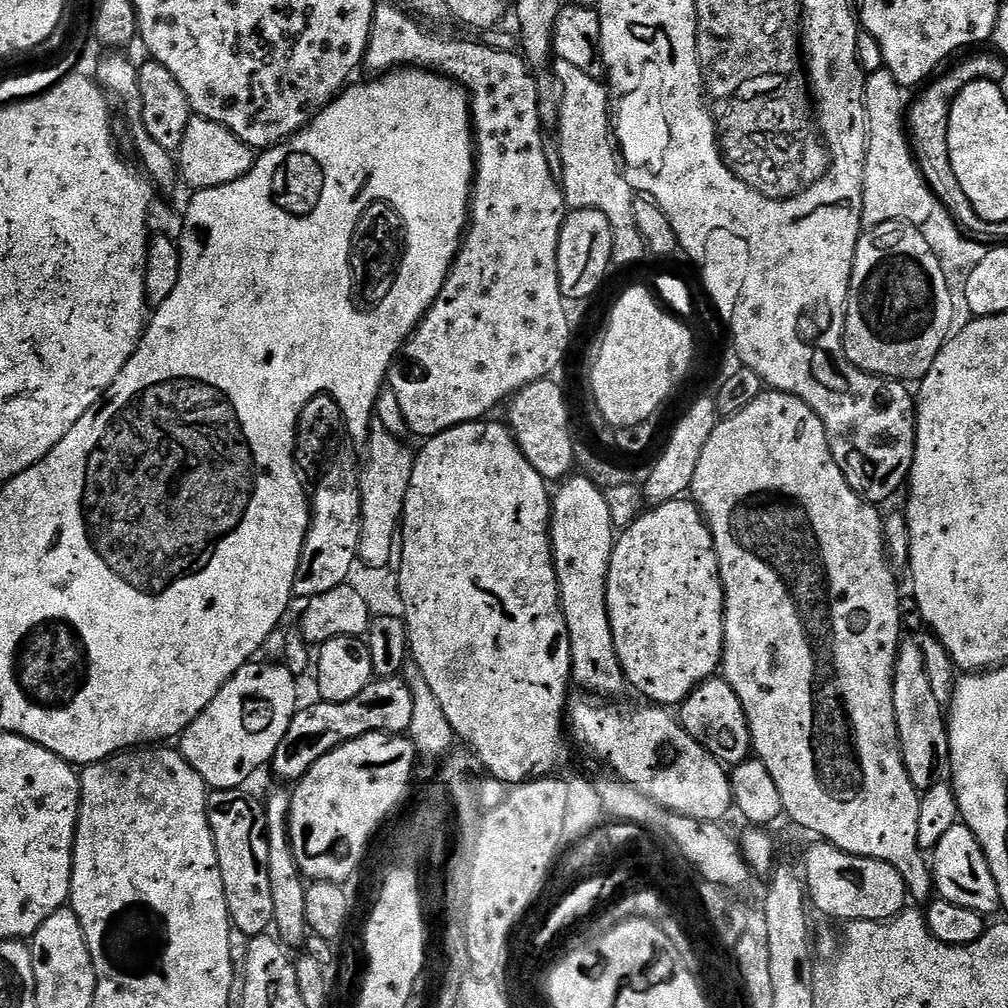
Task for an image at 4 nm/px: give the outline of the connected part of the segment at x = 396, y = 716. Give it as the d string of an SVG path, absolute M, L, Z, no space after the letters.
M386 676L373 679L371 684L358 694L358 698L350 698L350 702L326 704L315 702L309 708L301 707L296 717L290 722L290 730L286 730L286 738L278 746L270 761L270 769L280 780L295 782L302 779L326 754L330 754L339 746L354 738L362 738L371 732L404 734L409 731L414 711L414 698L407 679L400 676Z

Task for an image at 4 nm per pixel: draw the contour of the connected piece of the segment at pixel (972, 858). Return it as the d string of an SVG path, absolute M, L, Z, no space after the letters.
M963 822L950 826L950 830L942 834L942 842L938 842L938 846L931 849L930 867L932 882L939 899L979 912L985 918L991 917L991 912L1001 911L998 886L986 862L986 854L978 838L974 838L974 834Z

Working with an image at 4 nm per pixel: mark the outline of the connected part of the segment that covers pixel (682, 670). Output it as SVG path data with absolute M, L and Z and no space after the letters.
M691 499L671 500L657 508L641 511L633 523L615 537L608 571L608 617L625 681L631 687L633 684L648 699L645 701L656 706L679 706L683 704L684 699L691 694L697 684L713 679L717 675L724 658L724 587L720 581L720 567L716 557L716 547L712 541L712 531L705 524L699 508Z

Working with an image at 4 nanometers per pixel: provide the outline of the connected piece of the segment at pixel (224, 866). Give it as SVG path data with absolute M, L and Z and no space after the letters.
M222 788L208 797L208 821L218 854L222 886L226 890L228 917L244 938L265 935L273 927L274 905L267 865L267 819L264 804L240 788Z

